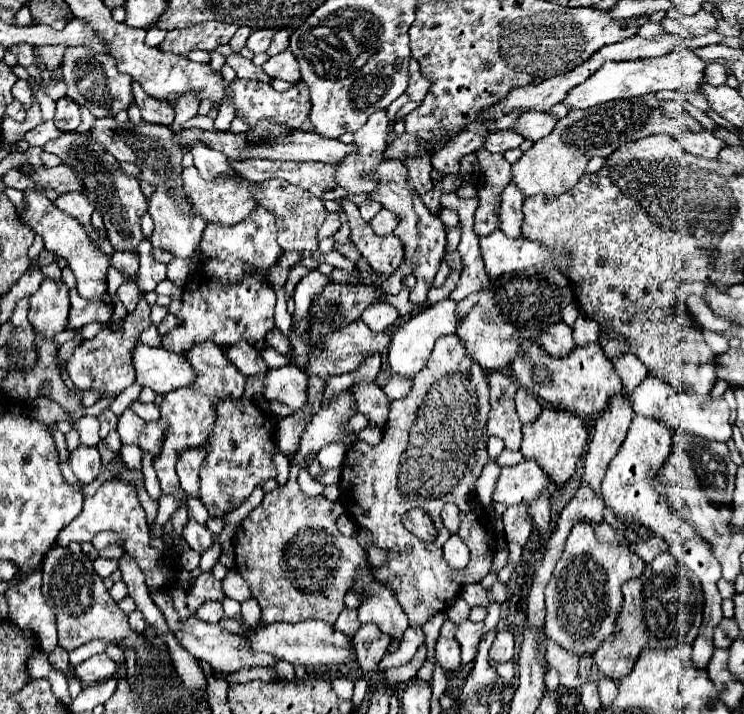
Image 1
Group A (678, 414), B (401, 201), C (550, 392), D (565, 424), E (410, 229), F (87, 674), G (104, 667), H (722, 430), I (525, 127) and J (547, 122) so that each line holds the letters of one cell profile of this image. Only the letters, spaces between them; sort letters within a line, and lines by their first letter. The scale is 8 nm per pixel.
A H
B E
C
D
F G
I J

